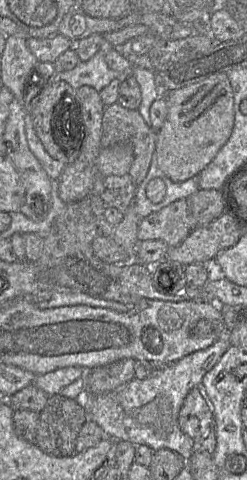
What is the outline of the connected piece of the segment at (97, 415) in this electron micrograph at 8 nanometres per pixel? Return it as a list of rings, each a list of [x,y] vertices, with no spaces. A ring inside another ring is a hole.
[[[223,327],[218,340],[207,348],[190,353],[172,363],[162,365],[153,370],[145,379],[132,379],[116,389],[93,395],[86,391],[86,378],[91,368],[83,368],[81,378],[84,380],[84,390],[80,394],[82,405],[87,413],[87,420],[92,419],[112,440],[124,440],[134,445],[147,445],[153,451],[167,448],[179,453],[188,460],[193,453],[194,440],[180,428],[178,417],[180,409],[188,393],[201,384],[204,375],[220,360],[231,345],[230,330]]]

